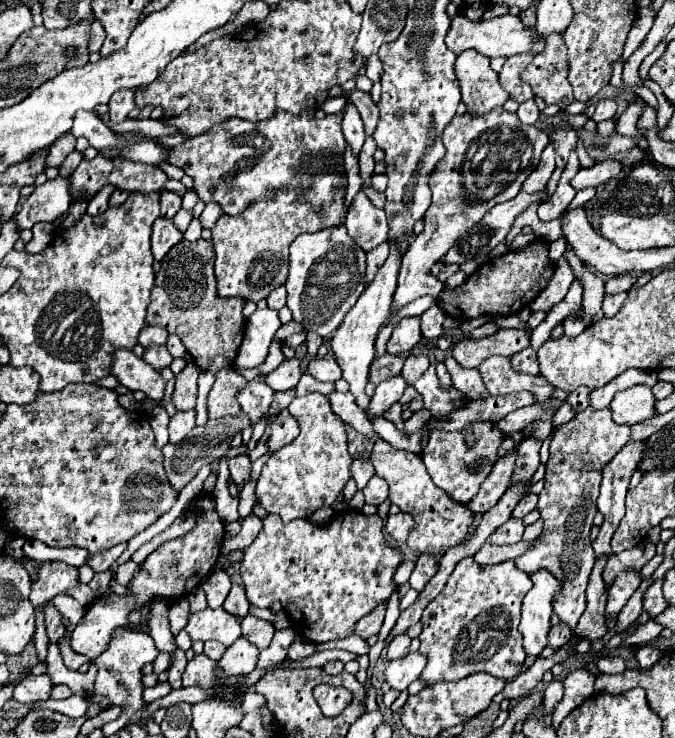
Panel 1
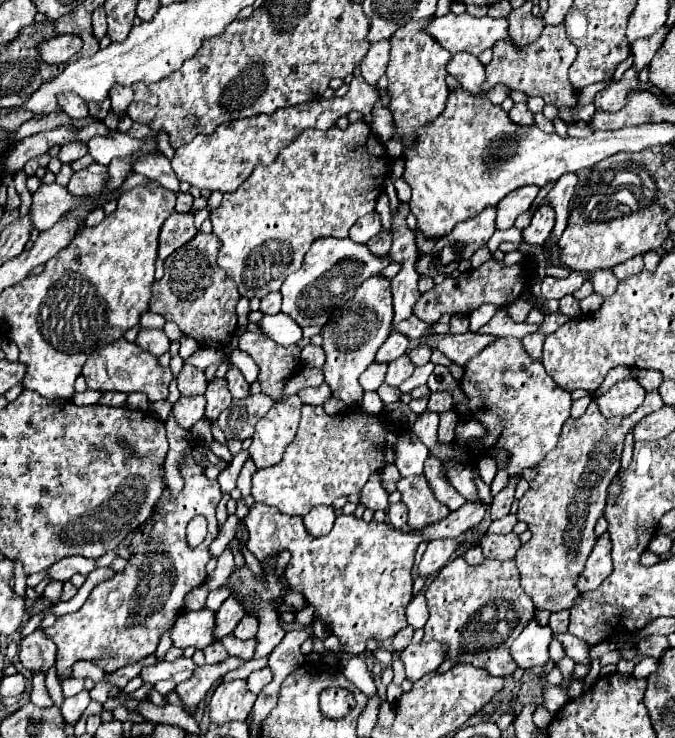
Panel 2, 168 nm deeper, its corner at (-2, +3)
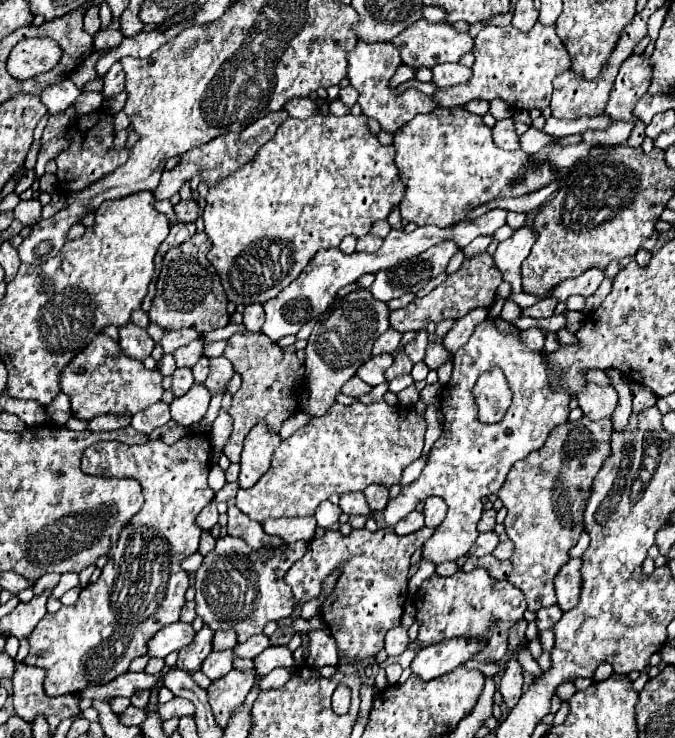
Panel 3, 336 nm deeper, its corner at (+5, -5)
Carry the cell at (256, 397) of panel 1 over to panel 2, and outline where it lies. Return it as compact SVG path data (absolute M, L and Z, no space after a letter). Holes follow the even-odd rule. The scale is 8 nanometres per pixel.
M233 365L227 371L227 383L229 383L229 391L231 391L231 395L235 399L243 399L243 397L249 395L249 383L241 375L241 371L237 367L233 367Z

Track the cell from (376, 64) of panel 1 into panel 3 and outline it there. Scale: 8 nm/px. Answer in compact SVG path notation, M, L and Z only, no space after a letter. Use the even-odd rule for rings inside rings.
M358 39L356 47L348 51L348 79L350 85L360 93L358 105L362 107L362 113L366 117L372 117L380 123L384 131L396 133L404 123L414 119L418 113L432 113L438 103L434 97L418 91L418 89L406 89L404 93L396 93L390 89L390 79L396 73L400 65L400 53L390 43L364 43Z

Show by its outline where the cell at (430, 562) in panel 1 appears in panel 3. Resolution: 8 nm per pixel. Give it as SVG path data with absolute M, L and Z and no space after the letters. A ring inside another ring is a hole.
M490 319L476 325L476 329L470 335L468 343L462 345L454 353L452 363L454 363L452 377L450 377L448 385L442 389L442 395L440 395L440 405L442 405L442 413L444 413L444 431L438 437L438 441L434 443L420 477L416 481L412 481L410 485L402 487L400 494L392 499L384 510L385 523L390 527L394 527L402 517L406 517L414 509L414 505L420 503L420 499L428 499L428 497L444 499L444 503L448 505L446 519L440 523L440 527L436 527L436 533L430 537L430 543L426 543L424 555L422 555L422 557L430 559L436 565L444 563L444 561L456 561L456 559L460 559L468 553L468 549L472 547L472 543L478 537L476 523L478 523L480 513L482 513L482 497L498 493L498 489L502 487L502 483L504 483L504 479L510 471L510 467L516 461L530 455L532 451L540 449L544 445L548 433L556 425L566 423L568 413L570 413L570 409L568 409L568 403L570 403L568 391L556 391L556 389L548 387L548 359L546 359L546 353L544 351L528 351L520 343L518 335L500 331ZM492 367L500 367L504 371L508 385L514 389L514 401L512 401L506 417L500 423L484 425L476 419L476 405L474 405L472 385L476 383L476 377L482 371L488 371Z

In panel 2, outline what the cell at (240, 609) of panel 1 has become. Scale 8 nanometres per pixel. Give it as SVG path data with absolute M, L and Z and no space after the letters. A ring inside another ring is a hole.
M227 597L227 601L219 607L215 617L217 617L215 635L223 637L223 635L229 635L237 627L239 619L245 617L245 611L243 611L243 605L235 597Z

